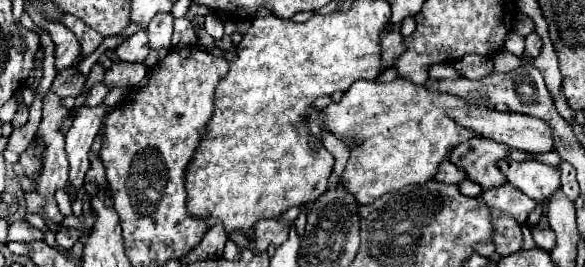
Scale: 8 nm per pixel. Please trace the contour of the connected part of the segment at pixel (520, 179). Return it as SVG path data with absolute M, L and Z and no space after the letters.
M505 159L499 165L503 165L507 181L535 201L543 201L561 189L561 173L553 165L511 159Z

